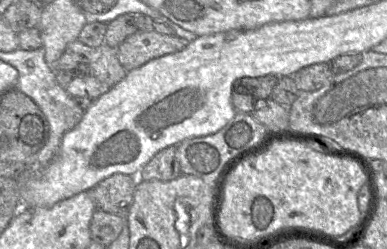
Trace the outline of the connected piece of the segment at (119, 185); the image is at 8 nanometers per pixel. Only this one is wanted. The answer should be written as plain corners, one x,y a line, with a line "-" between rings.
113,174
99,182
90,192
96,209
125,216
133,200
137,176

